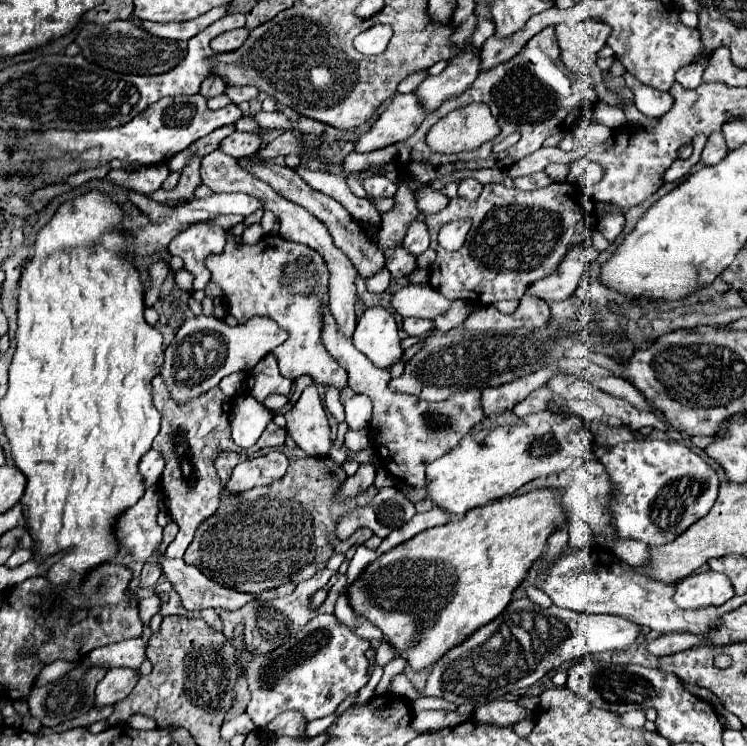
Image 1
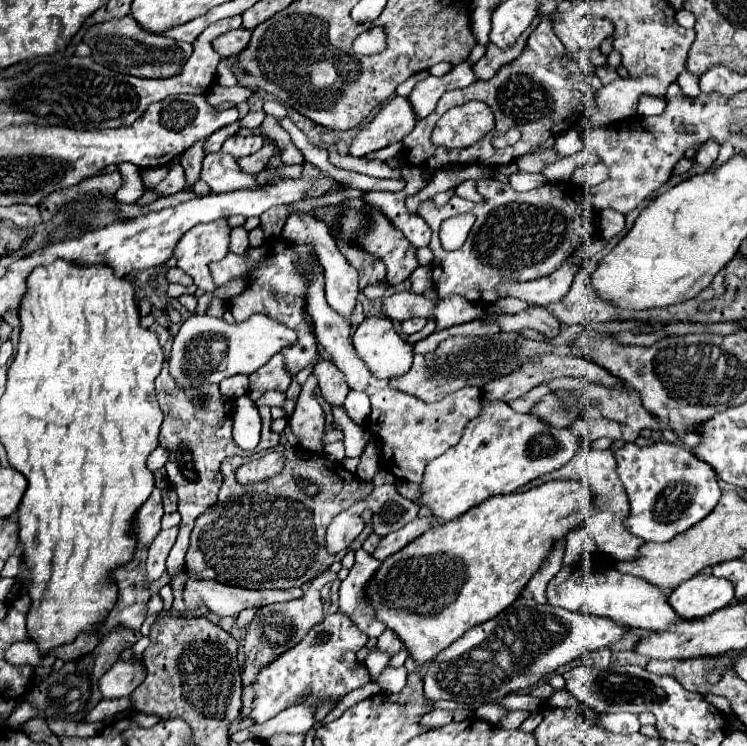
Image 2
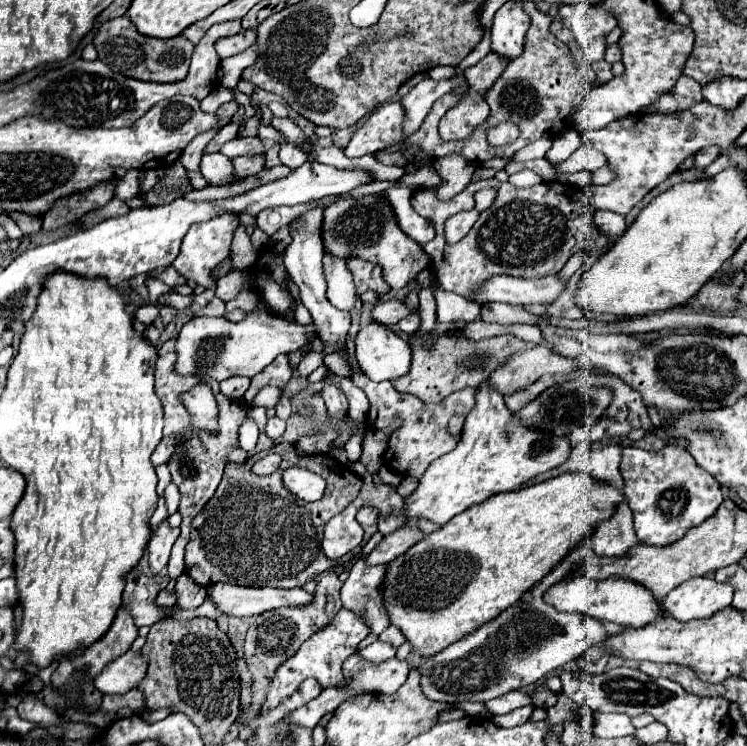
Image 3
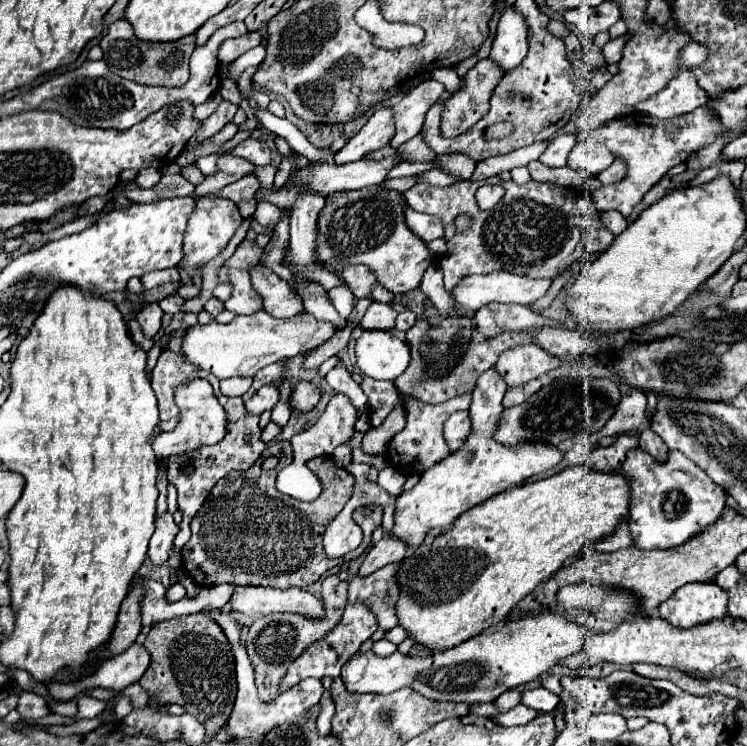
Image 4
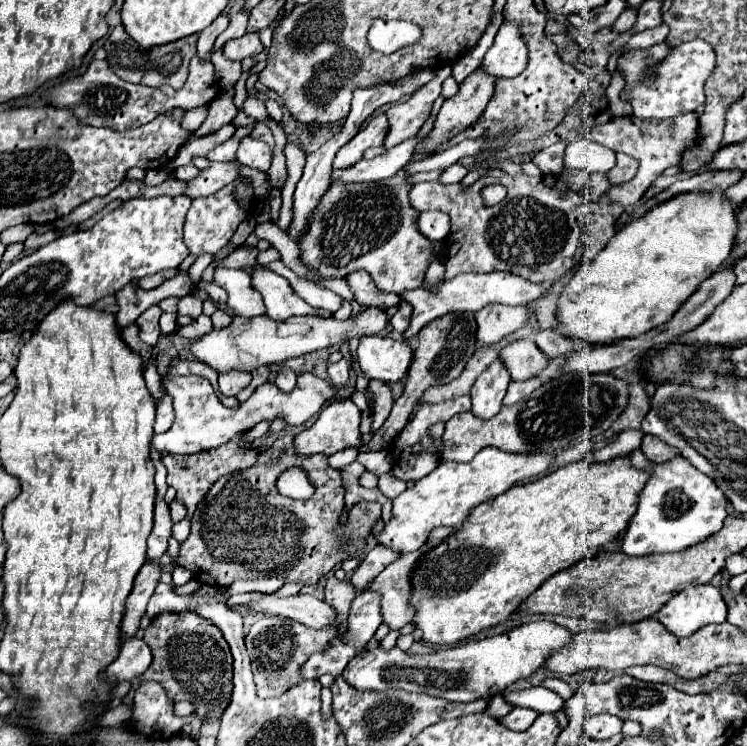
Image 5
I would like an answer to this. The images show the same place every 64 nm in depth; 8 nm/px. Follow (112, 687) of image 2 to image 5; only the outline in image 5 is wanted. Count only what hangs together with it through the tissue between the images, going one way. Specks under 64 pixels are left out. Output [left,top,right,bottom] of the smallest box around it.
[104,636,152,682]

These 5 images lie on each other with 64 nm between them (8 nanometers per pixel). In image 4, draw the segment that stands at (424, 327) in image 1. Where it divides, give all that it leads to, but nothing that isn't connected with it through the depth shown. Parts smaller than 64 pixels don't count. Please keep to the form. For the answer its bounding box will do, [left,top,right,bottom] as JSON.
[394,310,416,332]

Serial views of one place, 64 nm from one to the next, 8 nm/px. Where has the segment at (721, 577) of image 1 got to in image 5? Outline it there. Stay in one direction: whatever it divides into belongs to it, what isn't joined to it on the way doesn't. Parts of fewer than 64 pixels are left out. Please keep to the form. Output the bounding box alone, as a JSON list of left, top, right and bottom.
[656,586,726,638]

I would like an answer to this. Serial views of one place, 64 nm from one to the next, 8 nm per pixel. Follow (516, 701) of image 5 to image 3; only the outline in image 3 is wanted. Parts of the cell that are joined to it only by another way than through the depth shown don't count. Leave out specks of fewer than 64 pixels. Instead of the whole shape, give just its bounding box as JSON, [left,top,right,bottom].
[530,690,558,708]

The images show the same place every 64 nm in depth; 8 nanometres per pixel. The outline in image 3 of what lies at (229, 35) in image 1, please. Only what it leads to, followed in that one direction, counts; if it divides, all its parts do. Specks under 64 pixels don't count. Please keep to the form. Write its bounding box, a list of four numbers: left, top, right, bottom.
[216,30,256,60]

